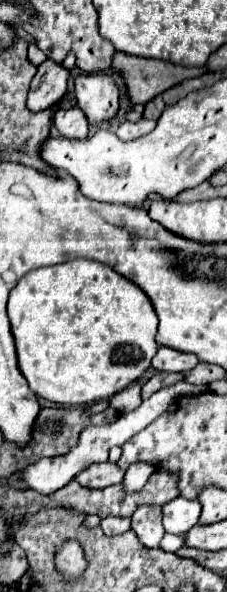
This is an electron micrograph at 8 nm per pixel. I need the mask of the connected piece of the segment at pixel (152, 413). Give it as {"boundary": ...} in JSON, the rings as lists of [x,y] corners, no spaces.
{"boundary":[[[177,382],[169,388],[161,388],[159,392],[155,392],[149,400],[143,400],[139,408],[135,408],[133,412],[121,414],[113,424],[105,424],[105,426],[87,426],[81,434],[79,434],[79,442],[77,446],[71,448],[69,454],[65,456],[55,456],[55,458],[41,458],[39,462],[31,464],[25,468],[25,482],[29,484],[29,488],[41,492],[41,494],[53,494],[55,490],[61,490],[63,486],[67,486],[67,482],[71,482],[79,472],[87,470],[91,464],[97,462],[105,462],[109,458],[109,450],[113,446],[123,446],[131,436],[135,436],[139,430],[143,430],[145,426],[149,426],[153,420],[159,418],[159,414],[179,396],[193,396],[199,392],[205,392],[205,386],[193,386],[187,382]]]}

